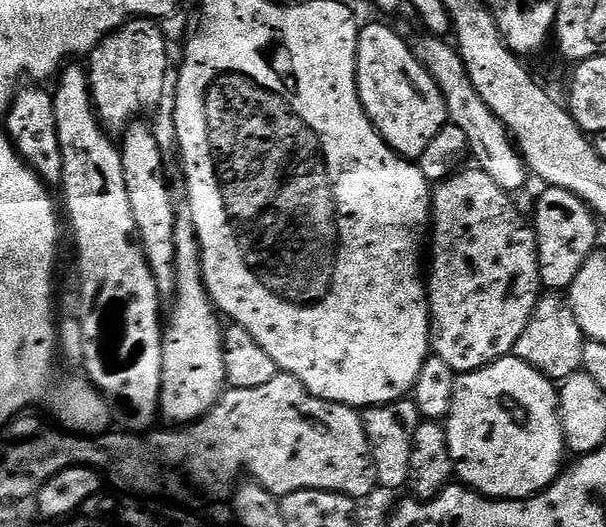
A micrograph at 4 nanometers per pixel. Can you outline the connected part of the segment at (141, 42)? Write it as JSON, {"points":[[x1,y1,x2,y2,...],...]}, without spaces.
{"points":[[132,19,119,26,104,37,102,43,89,55,89,76,91,78,91,95,99,120,108,130,126,130,142,115,146,109,151,109,163,97,167,89,167,72,171,69,171,45,163,34,163,29,155,19]]}

